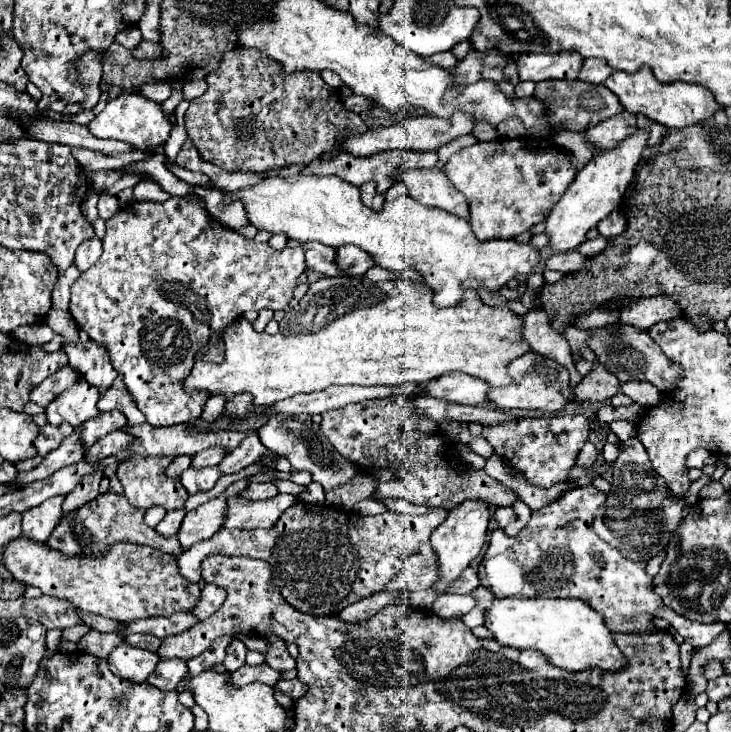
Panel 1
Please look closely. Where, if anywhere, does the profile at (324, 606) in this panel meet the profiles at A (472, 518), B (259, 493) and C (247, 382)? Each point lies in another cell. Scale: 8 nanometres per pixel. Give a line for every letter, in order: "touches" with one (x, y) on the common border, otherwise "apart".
A: touches (435, 551)
B: apart
C: apart

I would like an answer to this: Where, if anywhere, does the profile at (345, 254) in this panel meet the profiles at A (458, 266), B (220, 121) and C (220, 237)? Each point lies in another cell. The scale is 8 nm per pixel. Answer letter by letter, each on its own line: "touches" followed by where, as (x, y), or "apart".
A: touches (361, 248)
B: apart
C: apart

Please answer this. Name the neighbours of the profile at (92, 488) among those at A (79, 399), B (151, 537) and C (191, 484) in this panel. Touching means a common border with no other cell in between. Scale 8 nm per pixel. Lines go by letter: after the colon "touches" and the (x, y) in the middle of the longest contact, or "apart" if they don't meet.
A: apart
B: touches (83, 505)
C: apart

